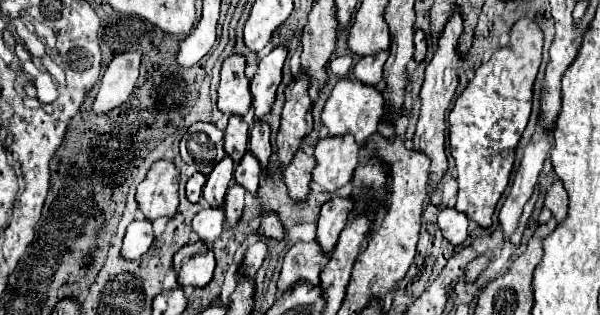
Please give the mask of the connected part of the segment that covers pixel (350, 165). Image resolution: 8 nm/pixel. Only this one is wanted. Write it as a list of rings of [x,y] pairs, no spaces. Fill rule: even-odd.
[[[337,136],[337,138],[321,138],[315,144],[315,168],[313,168],[313,182],[323,186],[327,192],[335,192],[337,188],[345,186],[353,178],[353,170],[359,164],[359,146],[353,136]]]

